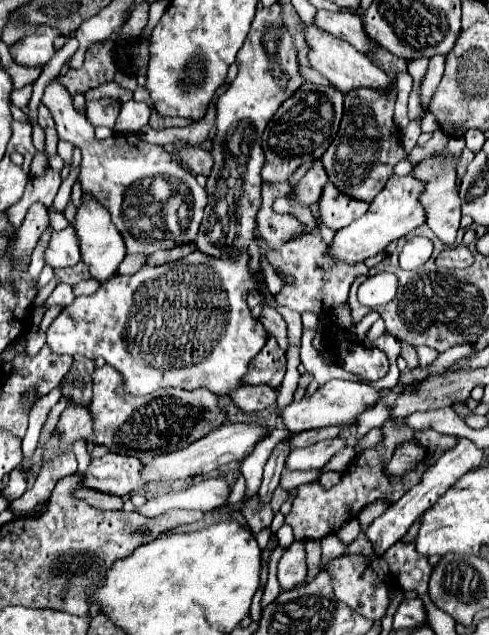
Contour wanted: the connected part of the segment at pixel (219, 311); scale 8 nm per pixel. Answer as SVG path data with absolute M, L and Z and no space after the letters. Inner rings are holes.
M241 248L237 250L237 258L213 258L195 250L177 262L143 266L133 276L105 280L95 294L75 298L49 326L47 344L55 354L103 356L121 374L117 394L145 396L161 388L207 388L213 394L229 394L239 386L249 362L259 354L269 336L247 306L247 294L259 290L263 280L263 274L249 270L249 258L245 258L245 250Z

